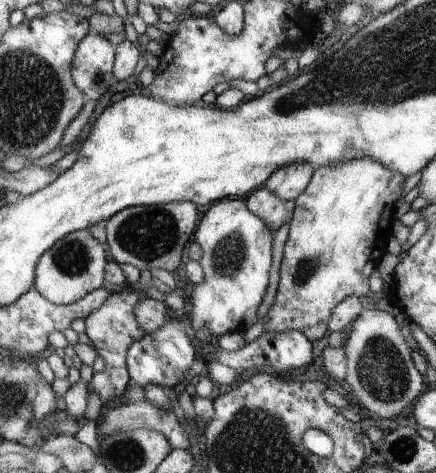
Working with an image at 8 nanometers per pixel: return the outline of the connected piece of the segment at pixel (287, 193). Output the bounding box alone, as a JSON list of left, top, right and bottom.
[264,163,314,201]

